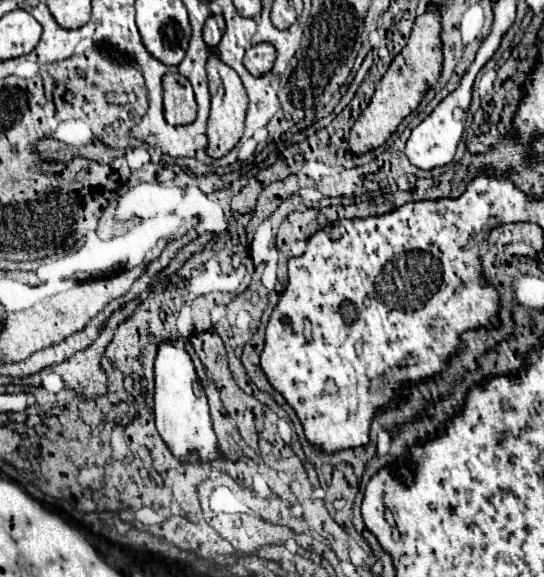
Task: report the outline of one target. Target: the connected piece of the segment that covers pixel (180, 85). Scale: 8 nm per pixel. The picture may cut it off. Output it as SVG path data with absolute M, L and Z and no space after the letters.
M170 70L164 80L164 118L172 126L192 124L196 120L196 100L192 84L180 76L176 70Z

